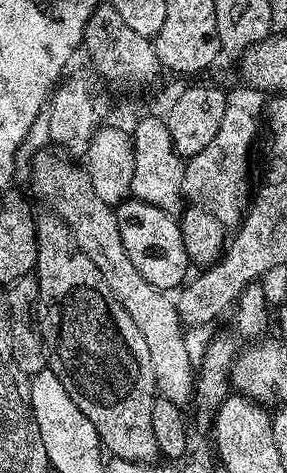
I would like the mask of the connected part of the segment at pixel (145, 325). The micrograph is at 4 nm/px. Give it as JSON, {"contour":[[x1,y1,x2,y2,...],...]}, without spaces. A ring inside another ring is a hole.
{"contour":[[39,153,31,165,31,189,44,201,50,212,57,214,73,231,77,247,101,271,103,281,109,291,129,311,129,319,137,323,145,343,149,346,149,359,153,359,153,375,158,396,169,399,173,404,187,407,195,396,195,375,193,357,187,350,187,341,183,338,185,326,179,319,179,311,174,300,153,283,145,283,137,272,137,267,121,243,121,231,117,231,117,215,112,206,105,204,97,197,97,192,90,182,86,168,78,169,75,161,55,153],[67,160,67,161,66,161]]}

